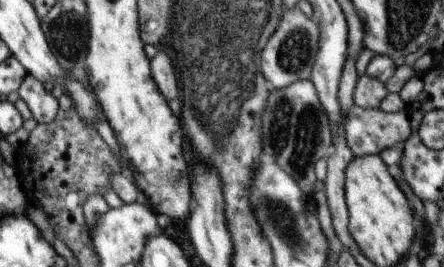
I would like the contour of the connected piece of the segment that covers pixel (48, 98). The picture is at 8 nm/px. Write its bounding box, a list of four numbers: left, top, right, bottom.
[16,75,58,123]

